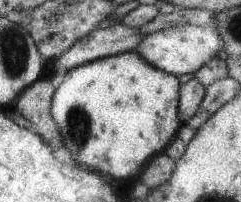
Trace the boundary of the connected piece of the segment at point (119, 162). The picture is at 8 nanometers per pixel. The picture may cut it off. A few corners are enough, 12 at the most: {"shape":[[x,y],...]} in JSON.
{"shape":[[137,51],[58,77],[76,164],[135,178],[183,126],[178,77]]}

